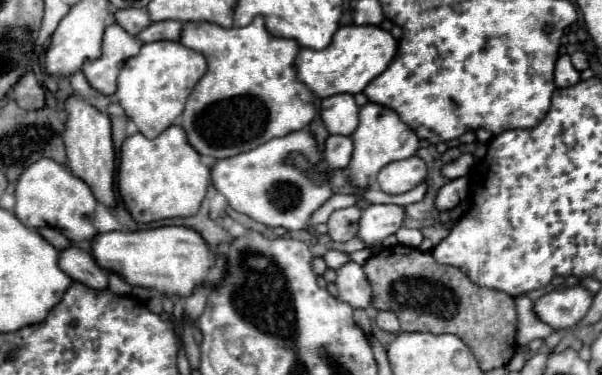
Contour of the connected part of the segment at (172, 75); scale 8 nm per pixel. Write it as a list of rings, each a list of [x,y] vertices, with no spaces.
[[[177,41],[145,43],[139,55],[125,61],[117,77],[117,101],[145,137],[157,137],[169,125],[177,123],[185,101],[197,81],[205,75],[207,61],[201,53],[183,47]]]

